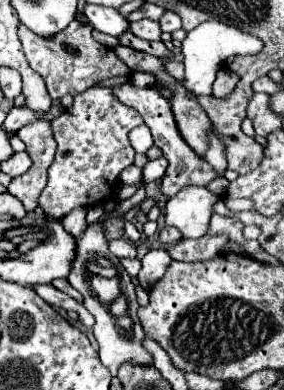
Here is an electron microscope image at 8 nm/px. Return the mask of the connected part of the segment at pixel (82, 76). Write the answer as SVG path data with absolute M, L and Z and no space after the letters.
M76 21L54 37L38 37L36 33L30 33L30 29L26 29L24 25L18 29L18 35L22 39L30 67L44 77L52 99L60 99L64 95L78 95L88 87L96 85L96 81L124 75L130 71L110 47L104 47L92 37L92 29L88 25L80 25Z

